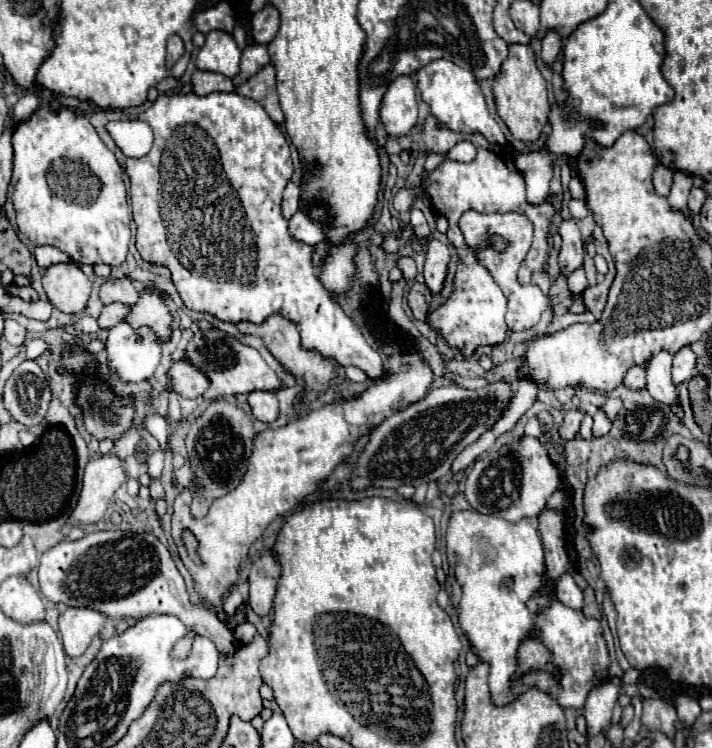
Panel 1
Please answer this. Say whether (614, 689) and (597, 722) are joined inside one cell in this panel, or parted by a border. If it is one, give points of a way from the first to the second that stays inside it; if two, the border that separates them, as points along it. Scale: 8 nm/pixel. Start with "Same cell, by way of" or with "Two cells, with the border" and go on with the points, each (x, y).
Same cell, by way of (600, 705)

